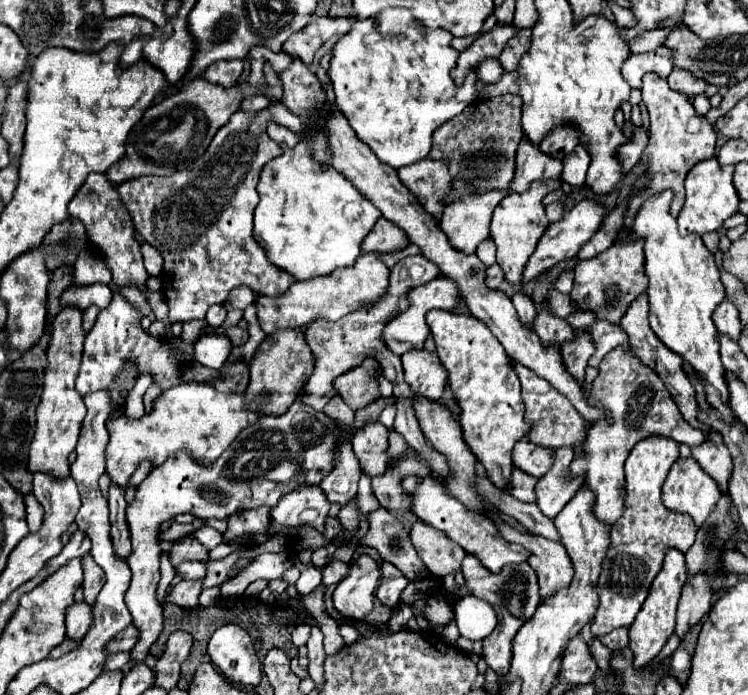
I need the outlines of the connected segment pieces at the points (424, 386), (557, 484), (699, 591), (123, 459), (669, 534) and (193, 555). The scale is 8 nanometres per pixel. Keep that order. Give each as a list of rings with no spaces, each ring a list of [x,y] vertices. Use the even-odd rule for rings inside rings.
[[[410,350],[408,354],[402,356],[402,368],[408,386],[416,396],[428,400],[440,400],[446,388],[448,374],[442,368],[436,352]]]
[[[562,446],[554,450],[554,464],[552,468],[538,480],[536,484],[536,504],[540,506],[542,514],[554,518],[568,500],[580,490],[584,478],[570,474],[570,464],[574,460],[574,448]]]
[[[698,574],[686,582],[678,602],[678,616],[674,634],[684,640],[688,630],[712,608],[712,590],[706,574]]]
[[[190,382],[174,386],[162,392],[150,414],[140,420],[130,420],[126,416],[108,422],[110,442],[106,448],[106,474],[116,486],[128,486],[140,460],[148,458],[152,466],[160,466],[168,456],[178,450],[186,450],[200,464],[212,464],[244,430],[254,424],[260,416],[244,410],[244,394],[220,394],[212,384]]]
[[[650,436],[638,442],[626,460],[626,498],[624,514],[612,526],[612,546],[602,564],[598,582],[600,606],[592,624],[592,634],[598,638],[620,626],[630,626],[648,596],[650,584],[662,568],[662,560],[668,548],[688,552],[694,542],[696,526],[692,518],[670,512],[662,504],[662,482],[668,476],[670,466],[678,460],[678,444],[670,438]]]
[[[188,534],[188,536],[182,536],[172,542],[172,548],[168,550],[168,558],[170,558],[172,566],[178,566],[180,562],[186,562],[186,560],[206,562],[208,550],[192,534]]]

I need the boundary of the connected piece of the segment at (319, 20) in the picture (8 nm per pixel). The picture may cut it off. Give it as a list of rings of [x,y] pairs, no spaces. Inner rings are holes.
[[[316,16],[312,24],[306,28],[308,34],[320,36],[322,40],[328,40],[332,36],[344,36],[350,26],[356,22],[356,18],[330,18],[330,16]]]

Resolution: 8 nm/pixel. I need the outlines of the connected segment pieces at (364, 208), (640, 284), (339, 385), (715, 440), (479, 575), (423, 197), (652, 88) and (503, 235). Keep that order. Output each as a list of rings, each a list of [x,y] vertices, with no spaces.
[[[300,140],[294,148],[284,146],[282,156],[268,162],[268,166],[264,166],[260,172],[256,190],[260,194],[260,202],[254,212],[254,240],[264,248],[266,258],[274,262],[274,266],[286,270],[300,282],[314,276],[326,276],[340,266],[352,266],[360,256],[362,240],[370,234],[372,226],[380,218],[380,210],[368,198],[364,198],[352,186],[352,182],[348,182],[348,178],[328,164],[312,158],[312,148],[306,140]]]
[[[642,240],[640,242],[618,242],[610,246],[606,252],[590,258],[590,260],[580,260],[574,270],[574,286],[570,292],[572,302],[576,304],[578,310],[594,312],[598,320],[606,320],[612,324],[620,324],[620,318],[628,310],[628,306],[636,300],[636,296],[644,294],[648,288],[648,278],[644,278],[644,250],[642,250]]]
[[[366,358],[362,366],[336,378],[336,382],[334,382],[336,394],[340,394],[340,398],[352,410],[366,408],[368,404],[372,404],[380,396],[374,372],[376,372],[376,360]]]
[[[712,432],[708,442],[704,440],[700,446],[692,448],[692,458],[704,468],[704,472],[714,478],[722,492],[728,490],[728,478],[732,476],[732,458],[720,438],[720,434]]]
[[[466,556],[462,574],[466,576],[466,586],[472,590],[472,594],[476,598],[486,600],[498,616],[498,624],[496,624],[494,632],[488,638],[484,638],[482,656],[496,674],[506,674],[510,670],[510,660],[512,660],[512,640],[514,640],[516,632],[520,630],[520,626],[528,618],[532,618],[532,614],[536,612],[536,606],[540,602],[536,572],[528,566],[528,562],[522,562],[516,566],[504,566],[504,570],[500,574],[490,574],[488,570],[484,570],[484,566],[474,556]]]
[[[424,158],[416,164],[402,166],[396,172],[400,182],[418,198],[420,206],[438,222],[446,206],[444,198],[448,198],[448,190],[452,186],[448,162]]]
[[[644,74],[644,78],[642,78],[642,102],[650,114],[650,142],[648,142],[646,152],[642,156],[642,162],[648,162],[650,184],[642,194],[638,194],[630,200],[624,222],[634,220],[636,210],[640,208],[644,198],[648,198],[656,192],[662,192],[662,190],[674,192],[670,214],[678,216],[678,212],[684,204],[684,178],[686,178],[688,170],[696,162],[712,158],[716,154],[716,132],[714,132],[712,124],[704,116],[696,114],[692,102],[684,94],[670,90],[666,80],[662,80],[656,74]]]
[[[532,182],[532,186],[526,192],[510,194],[494,208],[492,222],[490,222],[490,236],[494,238],[496,248],[498,248],[496,260],[504,272],[504,280],[512,286],[524,282],[524,266],[526,266],[530,254],[534,252],[540,236],[544,234],[544,230],[550,224],[546,218],[544,198],[550,192],[556,192],[558,188],[560,188],[560,182]]]

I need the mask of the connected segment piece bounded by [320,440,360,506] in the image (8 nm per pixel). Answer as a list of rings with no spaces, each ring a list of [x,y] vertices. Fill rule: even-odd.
[[[344,440],[336,454],[336,466],[320,482],[320,488],[324,490],[324,494],[328,494],[328,502],[346,506],[358,492],[358,480],[360,480],[358,460],[352,452],[352,444]]]

